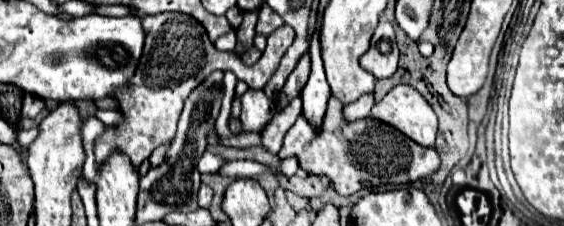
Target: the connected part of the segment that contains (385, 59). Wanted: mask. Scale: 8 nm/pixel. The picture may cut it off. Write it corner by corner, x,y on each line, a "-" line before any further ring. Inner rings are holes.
381,21
373,33
369,51
361,57
361,67
373,73
377,79
391,77
397,71
399,49
395,43
395,31
389,21

